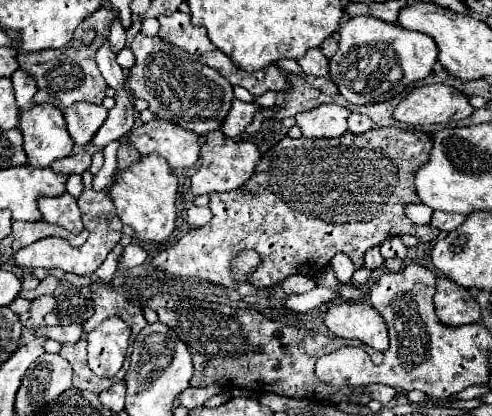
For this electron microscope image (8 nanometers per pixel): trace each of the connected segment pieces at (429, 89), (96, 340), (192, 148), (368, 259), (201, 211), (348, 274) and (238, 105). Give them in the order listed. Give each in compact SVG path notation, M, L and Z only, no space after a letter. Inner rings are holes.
M430 84L414 88L394 110L398 122L410 126L446 124L450 120L464 120L474 112L468 98L448 84Z
M108 318L87 334L88 366L102 378L112 378L124 364L130 328L120 318Z
M150 120L146 124L140 124L138 128L130 130L128 138L126 138L126 144L134 146L138 150L140 156L150 156L150 154L160 154L162 158L168 160L170 168L190 168L194 166L194 162L198 160L198 154L200 154L200 136L194 134L194 132L188 132L184 128L180 128L178 124L172 124L172 122L166 122L166 120Z
M376 246L376 248L370 248L370 250L364 254L364 266L362 266L362 268L376 270L376 268L382 266L382 262L384 262L384 258L382 258L382 254L380 254L380 248Z
M191 206L187 212L187 222L193 227L202 227L213 217L209 207Z
M337 253L331 260L330 265L336 277L342 282L350 282L356 268L351 259L343 253Z
M232 100L232 108L230 108L230 112L228 112L228 116L224 118L224 122L222 122L222 132L226 134L226 136L234 136L234 134L240 134L248 124L250 124L250 120L254 118L254 114L256 114L256 104L246 104L246 102L240 102L240 100Z

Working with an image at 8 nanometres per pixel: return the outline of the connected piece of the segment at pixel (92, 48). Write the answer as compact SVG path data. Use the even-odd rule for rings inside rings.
M100 8L100 10L96 10L96 14L90 14L88 20L82 20L82 22L88 22L88 28L76 28L74 40L70 44L66 44L64 48L48 50L48 52L40 52L40 54L32 54L32 56L18 54L18 58L16 58L18 66L24 72L28 72L30 76L34 76L36 86L38 86L38 92L34 96L34 104L48 102L48 104L54 104L60 110L64 110L68 104L74 104L78 100L88 100L88 102L94 102L94 104L102 104L106 82L104 82L100 70L96 68L94 52L96 52L96 48L100 48L100 40L104 40L104 38L100 38L100 32L106 36L114 18L118 18L118 12ZM88 30L98 30L96 40L92 44L82 42L82 36Z

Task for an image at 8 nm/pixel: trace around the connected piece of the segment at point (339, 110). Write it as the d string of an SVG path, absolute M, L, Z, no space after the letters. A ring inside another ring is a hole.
M320 104L318 108L296 114L296 122L298 122L298 126L306 138L340 138L348 130L348 126L346 126L348 116L350 116L350 110L344 106Z

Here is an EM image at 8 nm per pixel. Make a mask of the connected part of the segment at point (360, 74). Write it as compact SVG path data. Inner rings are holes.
M370 16L346 20L338 34L340 48L330 60L330 78L338 86L338 92L356 106L388 102L400 96L406 86L424 80L438 58L438 46L430 36Z

